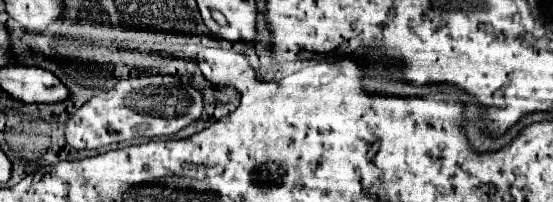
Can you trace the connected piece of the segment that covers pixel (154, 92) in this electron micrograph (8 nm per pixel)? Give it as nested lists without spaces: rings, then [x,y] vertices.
[[[139,75],[121,79],[113,89],[91,97],[77,109],[65,125],[65,141],[73,149],[99,149],[119,141],[141,137],[175,135],[179,129],[197,121],[203,111],[201,91],[185,85],[173,75]]]

